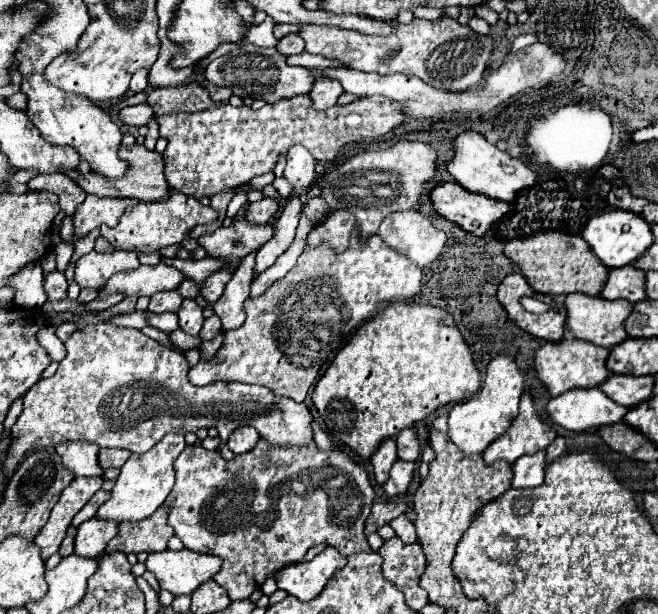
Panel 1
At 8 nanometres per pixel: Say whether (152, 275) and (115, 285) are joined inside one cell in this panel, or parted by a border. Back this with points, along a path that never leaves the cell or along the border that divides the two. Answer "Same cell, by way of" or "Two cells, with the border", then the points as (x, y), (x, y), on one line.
Same cell, by way of (133, 281)

